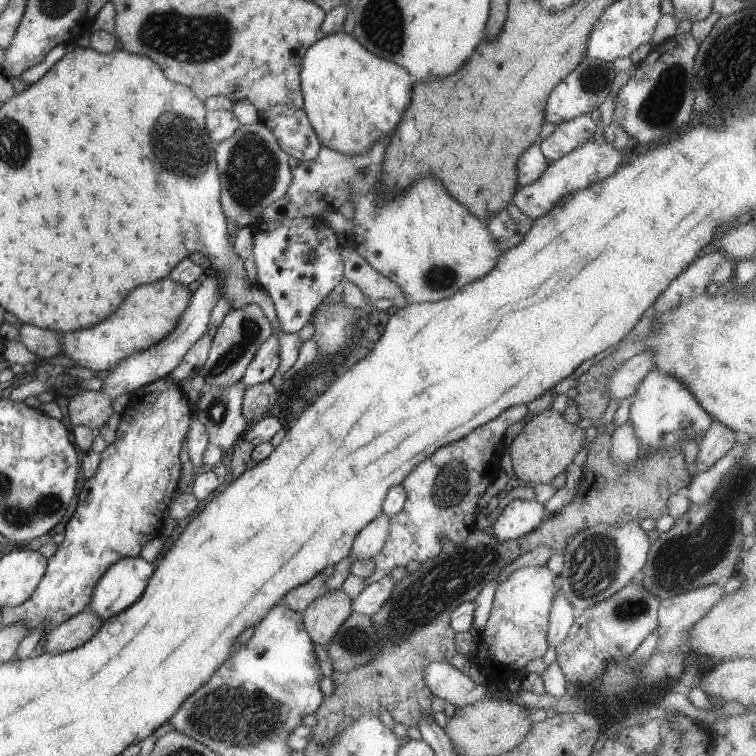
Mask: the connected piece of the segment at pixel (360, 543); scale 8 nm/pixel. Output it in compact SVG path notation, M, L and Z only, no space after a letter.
M381 511L357 533L351 543L349 556L359 562L373 560L385 540L387 540L387 530L389 530L389 516Z

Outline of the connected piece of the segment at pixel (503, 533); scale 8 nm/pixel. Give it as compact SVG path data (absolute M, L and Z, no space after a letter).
M535 498L513 499L501 510L491 530L499 542L512 541L537 528L544 518L543 505Z

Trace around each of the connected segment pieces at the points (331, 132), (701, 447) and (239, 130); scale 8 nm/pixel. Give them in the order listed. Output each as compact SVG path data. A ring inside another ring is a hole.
M343 30L322 36L307 48L301 61L299 80L302 109L320 144L347 156L363 154L377 140L391 134L409 106L411 87L416 81L404 68L365 50L352 33L347 34Z
M713 419L703 438L697 442L698 451L693 463L695 472L703 472L709 466L713 466L716 460L733 448L733 443L737 442L738 438L738 434Z
M258 119L253 124L239 125L229 138L215 145L213 158L215 158L219 172L221 212L223 212L225 220L232 221L238 229L245 228L245 226L254 229L257 225L259 212L265 210L265 207L269 206L271 202L281 198L291 182L291 170L287 165L289 156L279 148L277 141L275 136L271 134L271 130Z

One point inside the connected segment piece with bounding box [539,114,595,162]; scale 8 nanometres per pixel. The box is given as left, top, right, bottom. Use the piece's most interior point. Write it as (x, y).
(571, 133)

